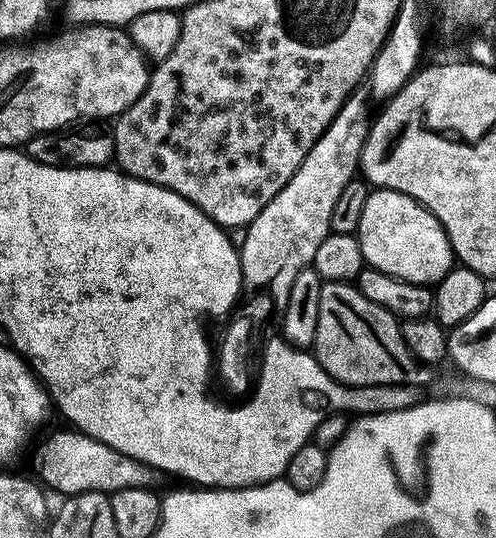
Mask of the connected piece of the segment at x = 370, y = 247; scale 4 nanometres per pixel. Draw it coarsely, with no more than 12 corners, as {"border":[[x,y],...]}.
{"border":[[373,188],[358,236],[365,262],[432,287],[454,268],[439,219]]}

